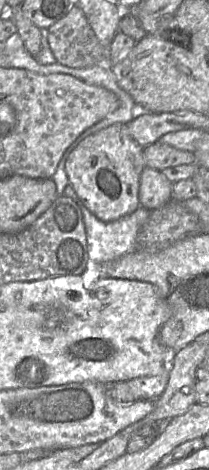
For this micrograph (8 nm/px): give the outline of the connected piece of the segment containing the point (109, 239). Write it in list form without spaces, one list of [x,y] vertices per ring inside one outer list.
[[[70,183],[65,187],[64,195],[74,200],[81,211],[90,261],[106,262],[137,250],[138,232],[148,218],[149,210],[139,205],[131,214],[104,222],[83,205]]]

